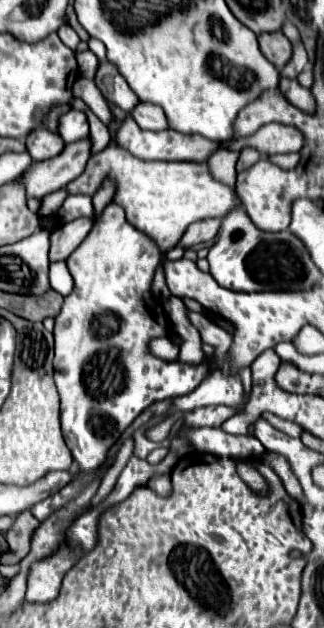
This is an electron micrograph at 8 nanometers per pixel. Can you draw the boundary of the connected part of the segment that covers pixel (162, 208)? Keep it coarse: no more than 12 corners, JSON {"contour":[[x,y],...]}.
{"contour":[[93,154],[67,194],[113,202],[161,252],[189,224],[223,218],[237,192],[207,164]]}

